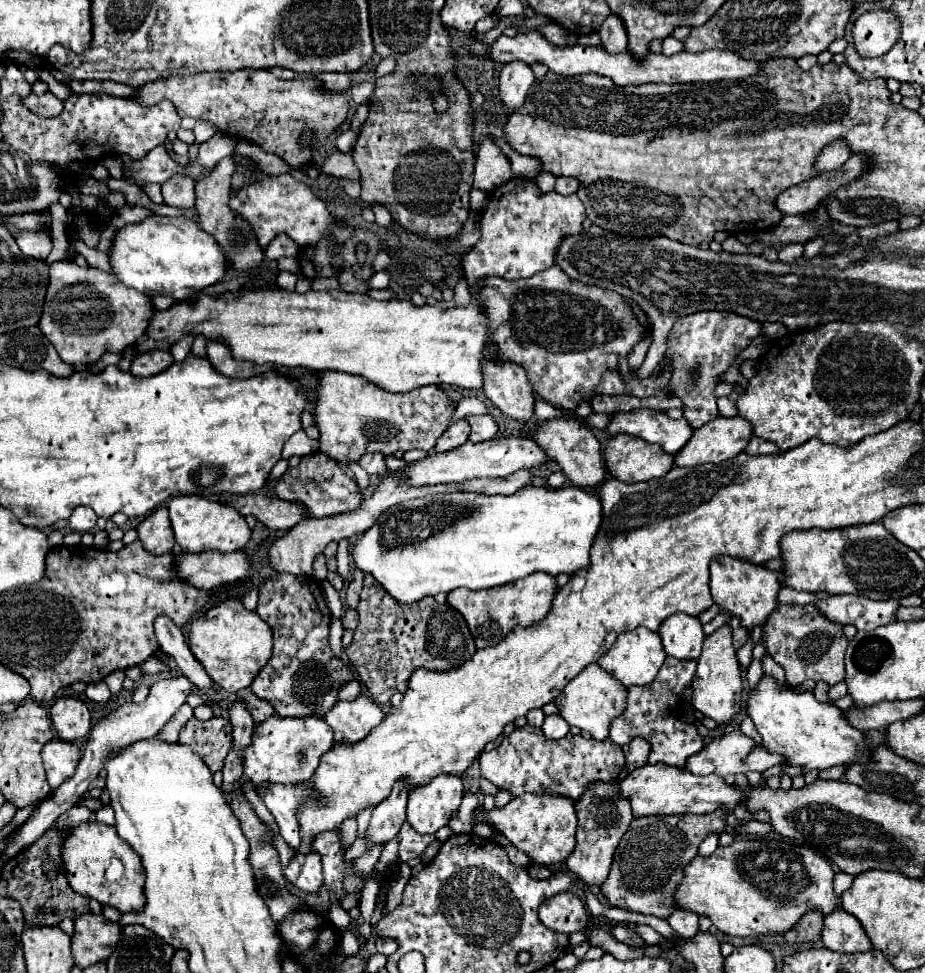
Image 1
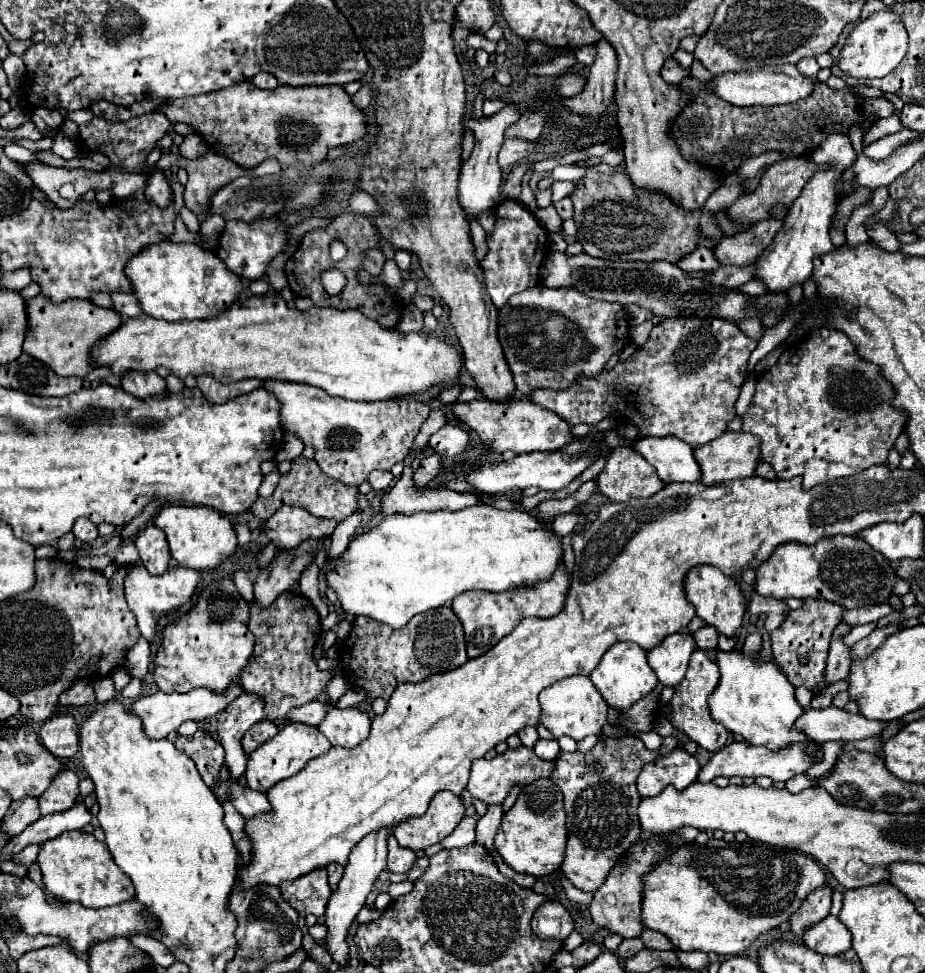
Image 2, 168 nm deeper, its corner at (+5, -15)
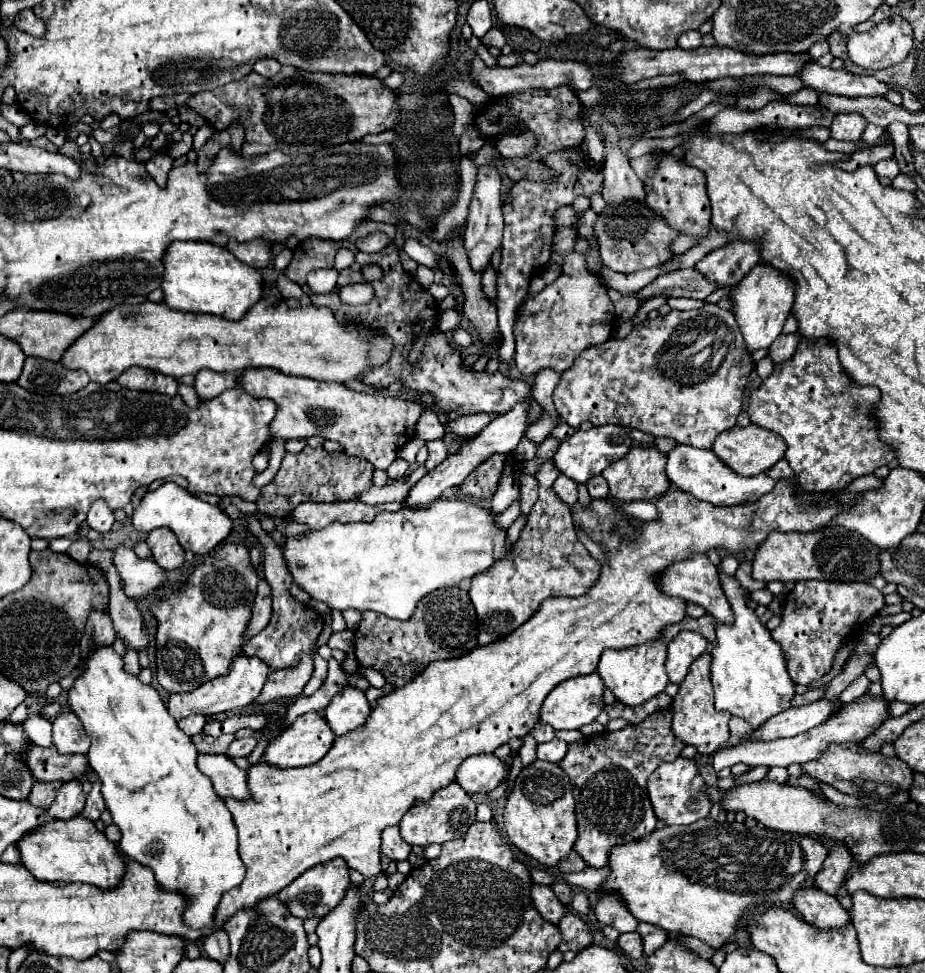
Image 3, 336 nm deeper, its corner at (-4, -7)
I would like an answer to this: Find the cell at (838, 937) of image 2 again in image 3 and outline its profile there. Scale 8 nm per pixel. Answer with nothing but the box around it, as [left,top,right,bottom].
[792,887,850,929]

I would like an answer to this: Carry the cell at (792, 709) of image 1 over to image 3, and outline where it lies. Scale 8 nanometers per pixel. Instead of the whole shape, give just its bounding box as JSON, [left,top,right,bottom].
[710,569,796,727]

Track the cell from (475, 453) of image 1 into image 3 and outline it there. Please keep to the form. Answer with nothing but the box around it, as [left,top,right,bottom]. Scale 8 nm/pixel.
[554,425,632,483]

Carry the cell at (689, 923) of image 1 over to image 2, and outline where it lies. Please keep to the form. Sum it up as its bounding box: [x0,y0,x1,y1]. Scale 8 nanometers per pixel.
[641,929,671,949]

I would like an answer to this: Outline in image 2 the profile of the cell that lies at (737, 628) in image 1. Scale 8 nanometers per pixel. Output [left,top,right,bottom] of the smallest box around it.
[693,625,719,661]

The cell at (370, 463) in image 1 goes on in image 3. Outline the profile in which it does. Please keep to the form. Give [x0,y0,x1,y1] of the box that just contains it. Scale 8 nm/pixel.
[388,457,410,479]

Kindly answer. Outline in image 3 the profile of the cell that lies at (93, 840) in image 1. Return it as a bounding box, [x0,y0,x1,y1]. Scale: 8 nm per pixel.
[16,817,124,889]

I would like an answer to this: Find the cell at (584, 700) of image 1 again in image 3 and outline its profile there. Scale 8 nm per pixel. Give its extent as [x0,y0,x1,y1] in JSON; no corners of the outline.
[540,673,604,729]

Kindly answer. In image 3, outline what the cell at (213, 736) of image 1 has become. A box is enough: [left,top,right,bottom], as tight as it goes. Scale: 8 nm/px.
[192,735,236,753]

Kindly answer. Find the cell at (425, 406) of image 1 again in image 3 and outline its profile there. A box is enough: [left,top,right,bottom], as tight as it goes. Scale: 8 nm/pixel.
[238,367,426,469]

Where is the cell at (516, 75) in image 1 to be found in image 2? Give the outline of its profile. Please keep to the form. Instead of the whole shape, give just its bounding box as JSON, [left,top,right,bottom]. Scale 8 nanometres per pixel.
[459,101,521,217]

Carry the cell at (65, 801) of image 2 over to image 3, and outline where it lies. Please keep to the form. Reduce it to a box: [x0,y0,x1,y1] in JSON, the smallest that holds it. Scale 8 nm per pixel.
[48,781,86,819]

